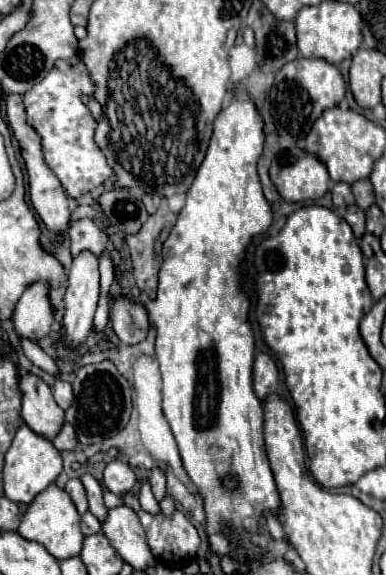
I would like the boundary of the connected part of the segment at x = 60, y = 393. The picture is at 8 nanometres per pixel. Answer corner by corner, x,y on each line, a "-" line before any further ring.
60,378
56,380
52,392
54,392
54,400
56,400
56,404
58,404
62,410
66,410
66,408
72,404
72,400
74,400
70,382
64,382
64,380
60,380

